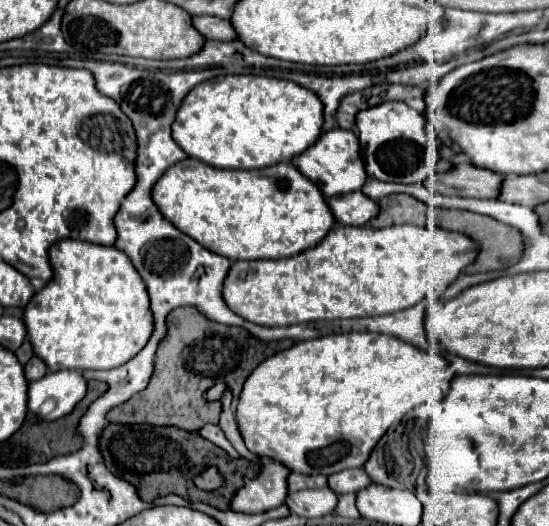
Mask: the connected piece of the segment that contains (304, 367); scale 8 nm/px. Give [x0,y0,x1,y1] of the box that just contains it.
[235,331,455,475]

